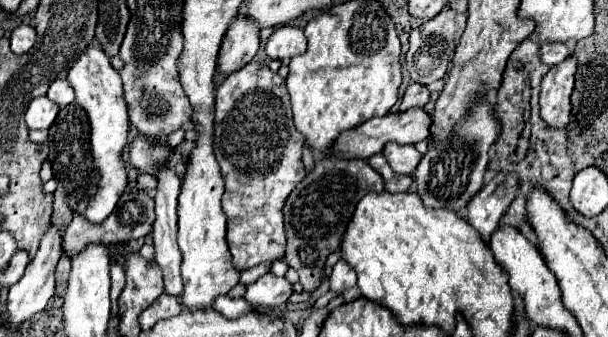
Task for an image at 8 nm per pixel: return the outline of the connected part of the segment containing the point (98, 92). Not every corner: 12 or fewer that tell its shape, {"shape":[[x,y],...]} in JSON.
{"shape":[[90,42],[68,70],[90,118],[98,194],[102,222],[124,192],[128,112],[120,74]]}

